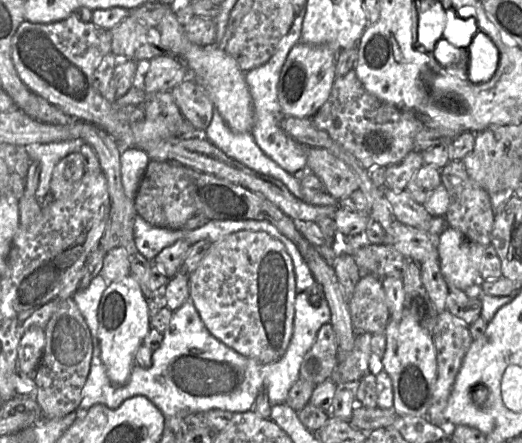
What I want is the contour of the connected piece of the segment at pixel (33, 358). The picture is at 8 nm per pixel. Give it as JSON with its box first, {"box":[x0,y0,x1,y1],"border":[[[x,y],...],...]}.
{"box":[17,327,45,376],"border":[[[39,327],[28,329],[18,345],[17,369],[23,374],[33,376],[45,347],[44,330]]]}

